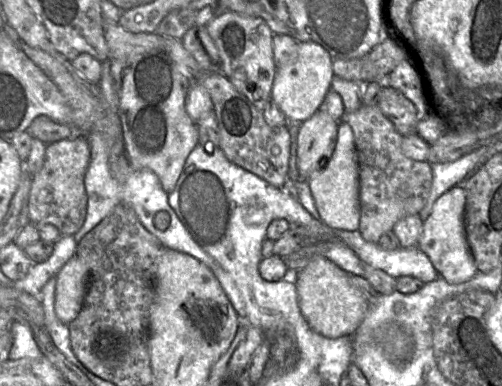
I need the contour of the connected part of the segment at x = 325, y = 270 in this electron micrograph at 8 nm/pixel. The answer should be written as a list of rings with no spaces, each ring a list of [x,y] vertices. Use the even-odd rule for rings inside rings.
[[[322,255],[313,257],[295,276],[300,311],[316,333],[327,338],[353,335],[366,315],[369,302],[349,281],[349,275]]]

